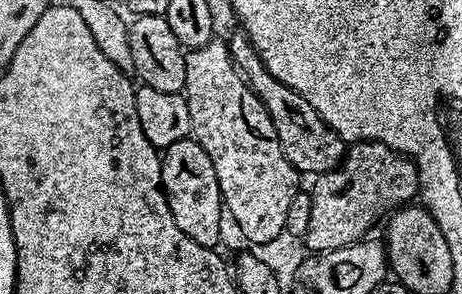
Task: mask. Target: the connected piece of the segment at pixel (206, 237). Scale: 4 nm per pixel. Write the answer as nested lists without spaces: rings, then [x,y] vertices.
[[[195,138],[174,141],[174,145],[163,148],[160,160],[160,183],[164,187],[164,196],[170,205],[174,225],[186,233],[198,245],[219,248],[220,215],[222,219],[222,200],[218,189],[218,177],[214,173],[214,161],[202,149]]]

